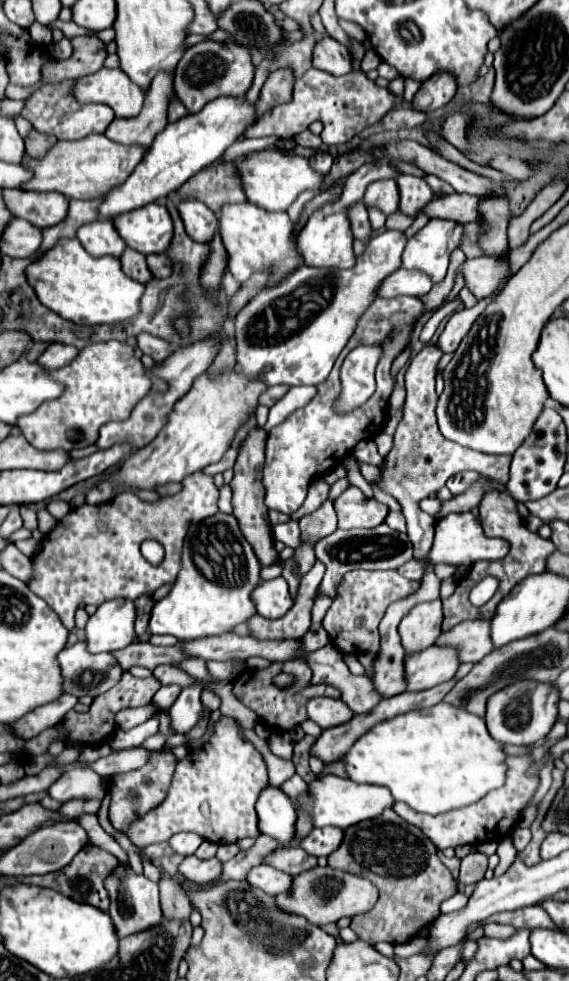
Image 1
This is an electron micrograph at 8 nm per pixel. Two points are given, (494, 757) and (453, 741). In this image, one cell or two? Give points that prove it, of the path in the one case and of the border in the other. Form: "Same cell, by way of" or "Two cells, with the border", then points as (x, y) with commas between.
Same cell, by way of (473, 746)

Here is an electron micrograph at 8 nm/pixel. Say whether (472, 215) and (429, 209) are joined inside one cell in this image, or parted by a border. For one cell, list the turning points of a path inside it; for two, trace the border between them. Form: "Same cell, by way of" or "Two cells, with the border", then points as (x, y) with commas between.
Same cell, by way of (450, 206)

